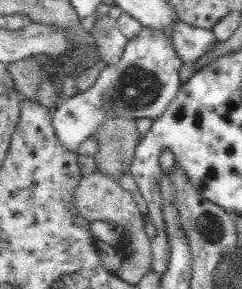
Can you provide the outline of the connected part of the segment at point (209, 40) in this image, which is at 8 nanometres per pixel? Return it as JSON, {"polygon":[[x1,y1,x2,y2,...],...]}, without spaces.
{"polygon":[[175,20,171,30,173,47,183,65,195,63,217,42,211,29,204,29]]}

